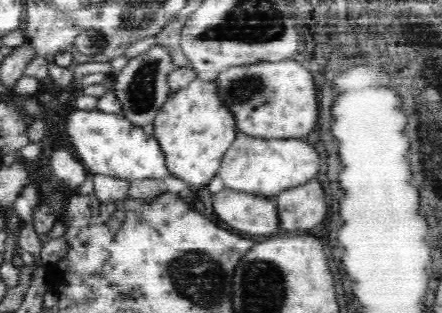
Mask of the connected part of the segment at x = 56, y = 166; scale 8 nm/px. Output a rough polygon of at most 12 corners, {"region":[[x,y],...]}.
{"region":[[60,145],[50,155],[50,169],[71,189],[89,171],[75,151]]}

